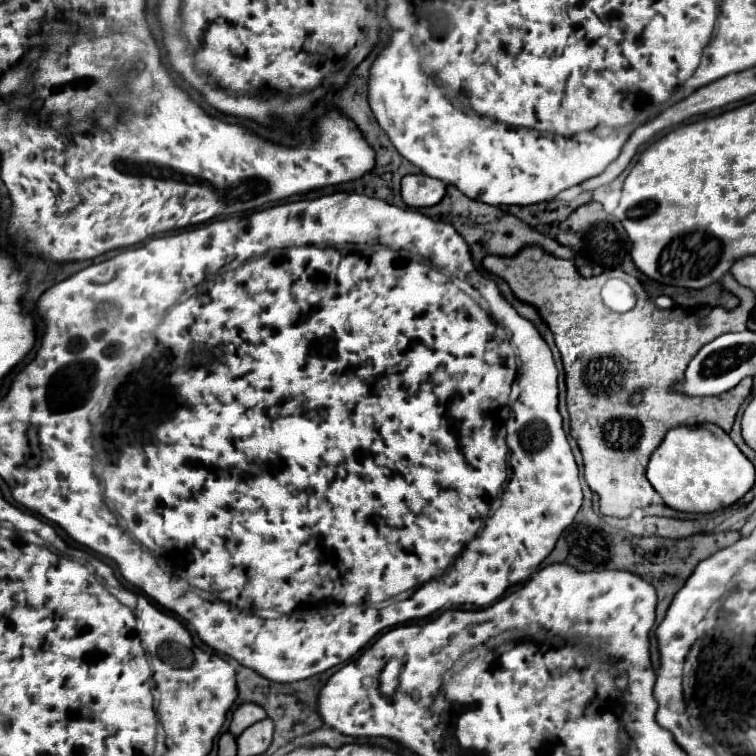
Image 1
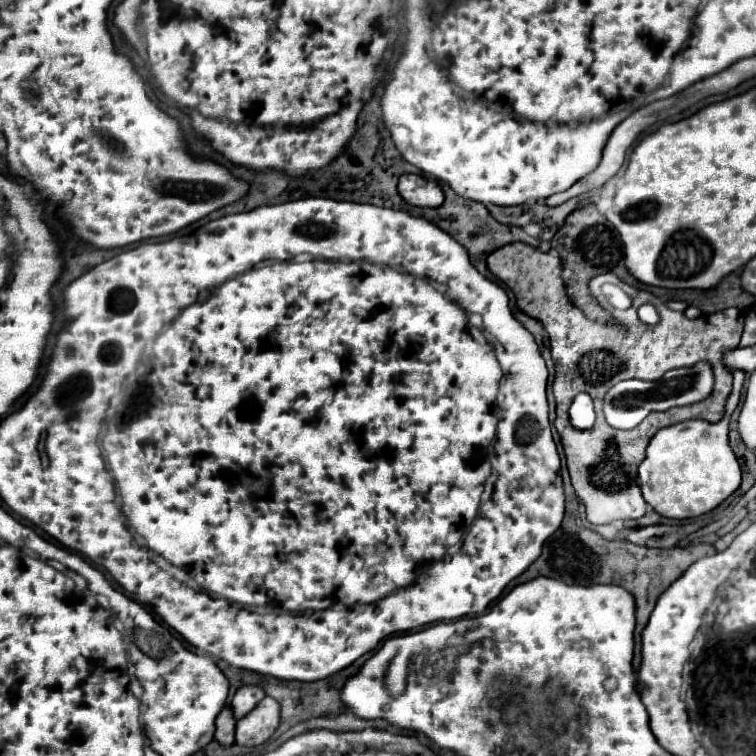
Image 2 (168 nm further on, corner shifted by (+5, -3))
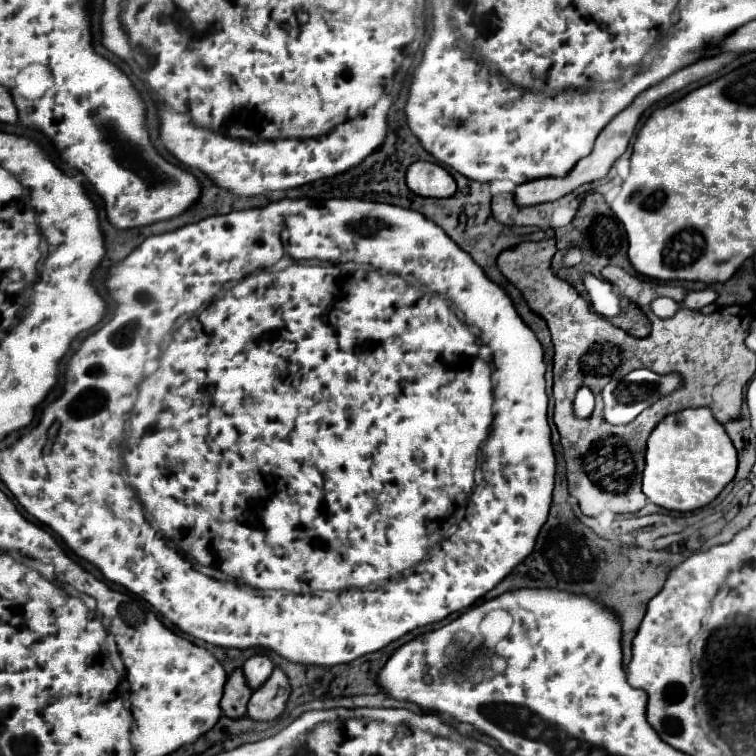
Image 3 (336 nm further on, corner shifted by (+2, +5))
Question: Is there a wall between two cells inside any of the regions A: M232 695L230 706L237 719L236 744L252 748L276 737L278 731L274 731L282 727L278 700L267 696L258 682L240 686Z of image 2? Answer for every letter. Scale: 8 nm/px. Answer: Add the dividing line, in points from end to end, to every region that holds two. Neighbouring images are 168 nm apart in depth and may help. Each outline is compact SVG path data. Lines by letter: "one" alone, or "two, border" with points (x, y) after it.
A: two, border (266, 696), (251, 709), (237, 720)

